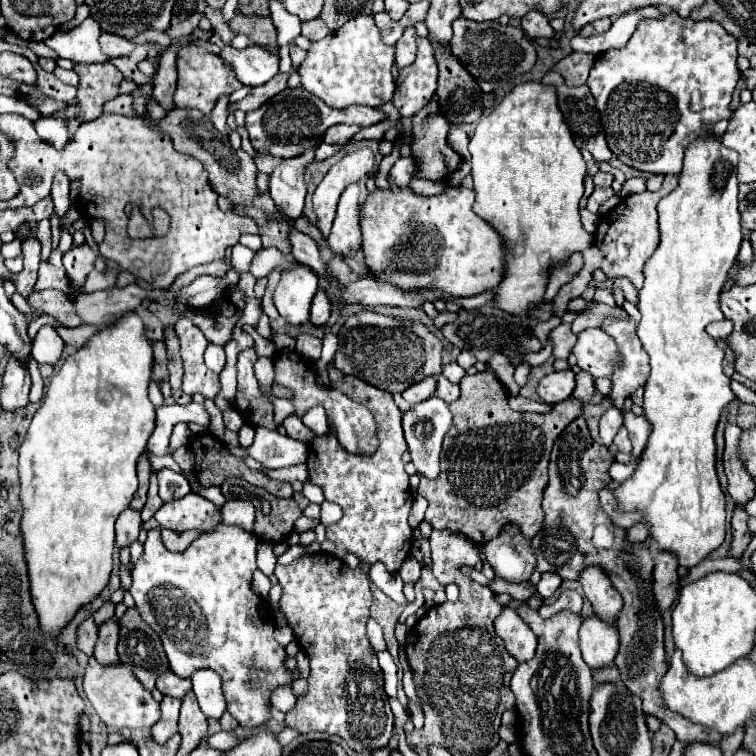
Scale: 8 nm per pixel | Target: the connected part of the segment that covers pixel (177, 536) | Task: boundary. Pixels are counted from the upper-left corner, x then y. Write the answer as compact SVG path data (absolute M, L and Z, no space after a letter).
M161 529L163 545L165 545L165 549L169 549L169 551L185 551L197 537L199 537L199 533L193 533L193 531L173 533L173 531L169 531L169 529Z

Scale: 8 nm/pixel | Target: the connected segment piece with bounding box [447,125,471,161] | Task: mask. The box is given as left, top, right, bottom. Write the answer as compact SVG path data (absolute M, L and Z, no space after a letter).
M453 125L449 135L447 135L447 143L463 157L463 161L469 161L471 155L467 151L467 145L469 145L469 135L459 127L459 125Z

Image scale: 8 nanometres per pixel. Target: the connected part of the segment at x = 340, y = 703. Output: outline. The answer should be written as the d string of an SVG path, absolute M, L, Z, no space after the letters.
M313 553L295 559L287 567L275 567L283 595L281 611L303 653L311 661L307 693L285 713L285 725L301 731L327 731L343 737L355 751L373 751L387 745L393 729L389 697L383 689L383 671L367 639L371 581L363 567L351 569L329 553Z

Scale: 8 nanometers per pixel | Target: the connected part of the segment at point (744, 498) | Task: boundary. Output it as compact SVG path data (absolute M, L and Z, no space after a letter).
M729 423L725 429L725 453L723 453L725 475L729 479L727 491L735 501L735 505L745 505L751 497L755 497L755 483L749 471L745 469L743 459L739 457L739 439L741 429Z

